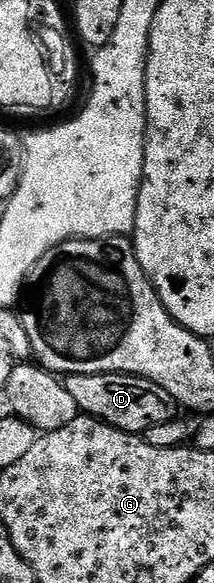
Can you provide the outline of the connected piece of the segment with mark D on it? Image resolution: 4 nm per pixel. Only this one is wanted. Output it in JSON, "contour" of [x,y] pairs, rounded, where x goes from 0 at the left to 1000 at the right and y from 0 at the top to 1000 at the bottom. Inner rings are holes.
{"contour":[[[327,642],[294,659],[346,683],[346,693],[364,693],[379,712],[472,717],[598,744],[668,746],[720,727],[776,727],[832,710],[822,688],[776,666],[738,666],[738,659],[621,642]]]}

